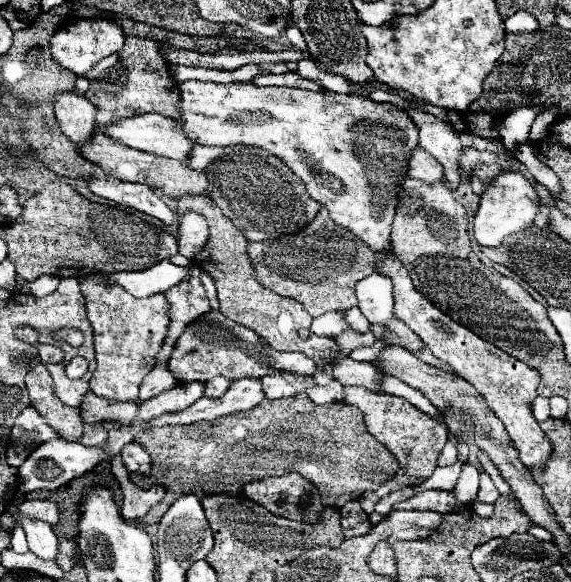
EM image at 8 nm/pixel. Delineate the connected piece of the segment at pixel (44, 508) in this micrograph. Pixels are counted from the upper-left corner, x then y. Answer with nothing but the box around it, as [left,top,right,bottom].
[18,501,59,527]

